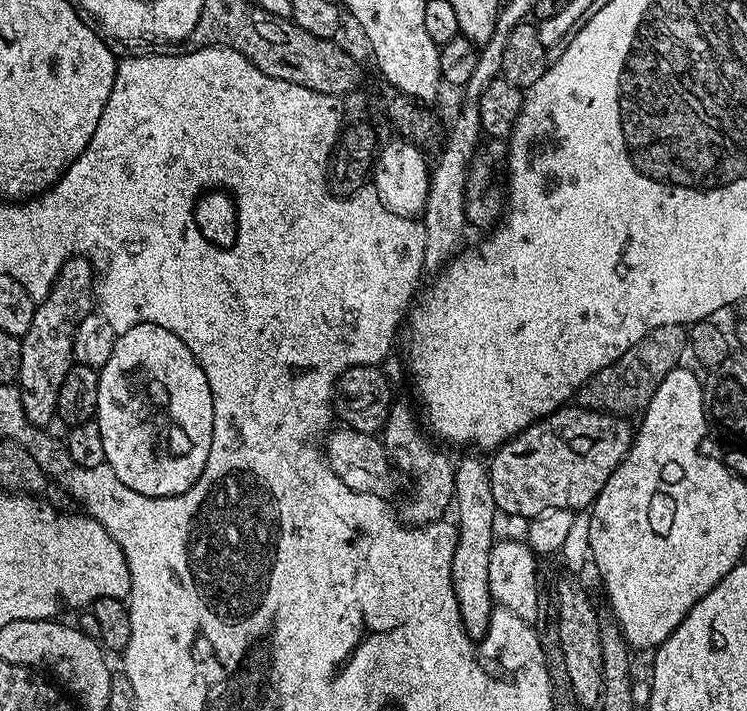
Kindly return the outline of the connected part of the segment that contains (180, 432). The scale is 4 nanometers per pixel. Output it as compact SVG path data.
M139 324L119 333L110 354L110 362L98 369L98 406L96 421L102 430L102 450L106 463L138 496L177 496L202 474L210 454L214 430L214 402L206 382L206 374L199 362L190 354L186 342L162 326Z

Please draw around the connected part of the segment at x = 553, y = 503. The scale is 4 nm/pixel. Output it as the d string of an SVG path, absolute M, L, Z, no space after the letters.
M565 406L559 408L557 412L552 412L545 416L543 420L532 424L528 428L522 429L518 435L501 444L499 448L491 453L492 460L488 464L488 477L490 478L490 490L494 490L494 502L497 509L501 513L504 512L508 516L524 516L523 518L531 518L542 514L542 510L547 508L570 508L579 510L579 508L587 509L595 502L596 496L602 490L602 486L606 486L606 482L610 478L610 474L622 463L625 454L630 450L632 445L632 437L634 435L633 425L628 425L629 421L622 416L613 416L611 412L593 412L592 409L583 406Z

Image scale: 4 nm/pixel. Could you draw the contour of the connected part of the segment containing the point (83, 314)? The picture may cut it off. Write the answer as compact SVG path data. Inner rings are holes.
M73 256L65 259L62 270L56 275L56 281L48 297L36 305L34 322L30 330L21 339L22 366L18 387L22 416L32 426L44 426L56 416L58 390L62 390L62 378L72 369L72 338L78 325L86 319L94 308L94 269L92 261Z

